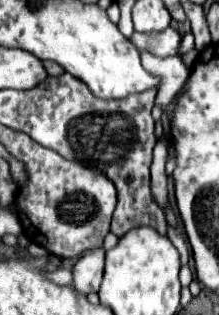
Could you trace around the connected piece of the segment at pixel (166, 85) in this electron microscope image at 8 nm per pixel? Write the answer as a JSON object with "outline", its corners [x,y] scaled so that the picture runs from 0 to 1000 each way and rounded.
{"outline":[[[689,168],[653,175],[653,213],[726,251],[735,276],[717,289],[708,333],[740,352],[740,394],[749,425],[781,432],[776,394],[763,365],[763,340],[790,314],[790,302],[836,276],[836,257],[863,244],[863,219],[836,206],[826,181],[708,181]]]}

